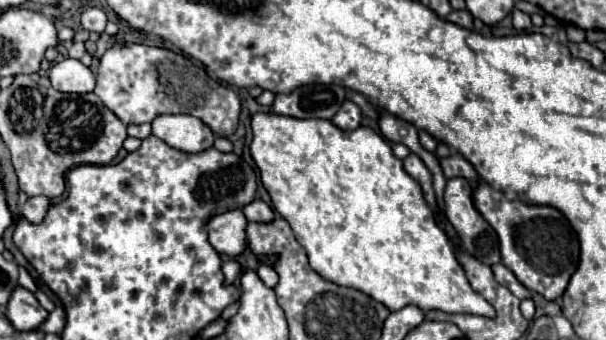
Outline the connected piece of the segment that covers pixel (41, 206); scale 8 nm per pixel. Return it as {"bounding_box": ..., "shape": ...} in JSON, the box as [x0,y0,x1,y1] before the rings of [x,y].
{"bounding_box":[20,197,50,223],"shape":[[[30,197],[24,207],[20,209],[20,213],[30,221],[30,223],[40,223],[46,215],[50,207],[50,199],[48,197]]]}

